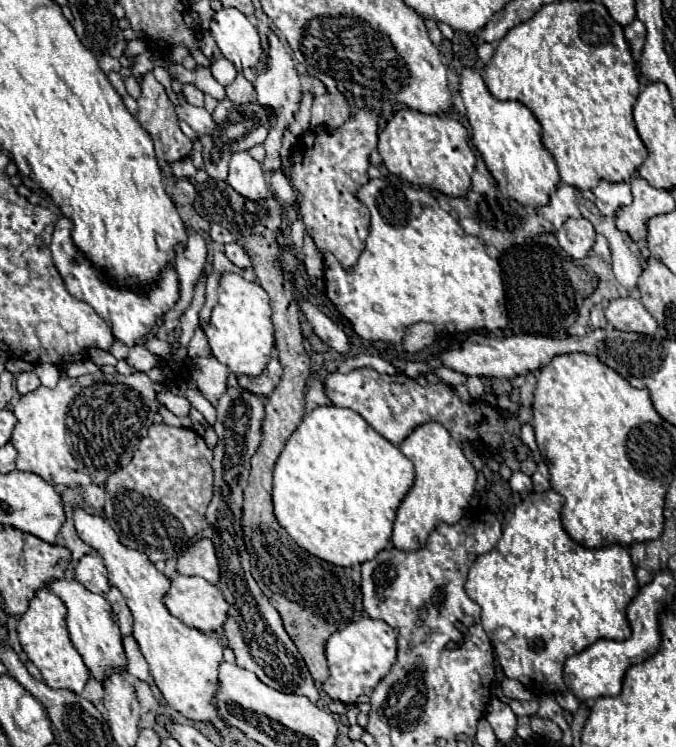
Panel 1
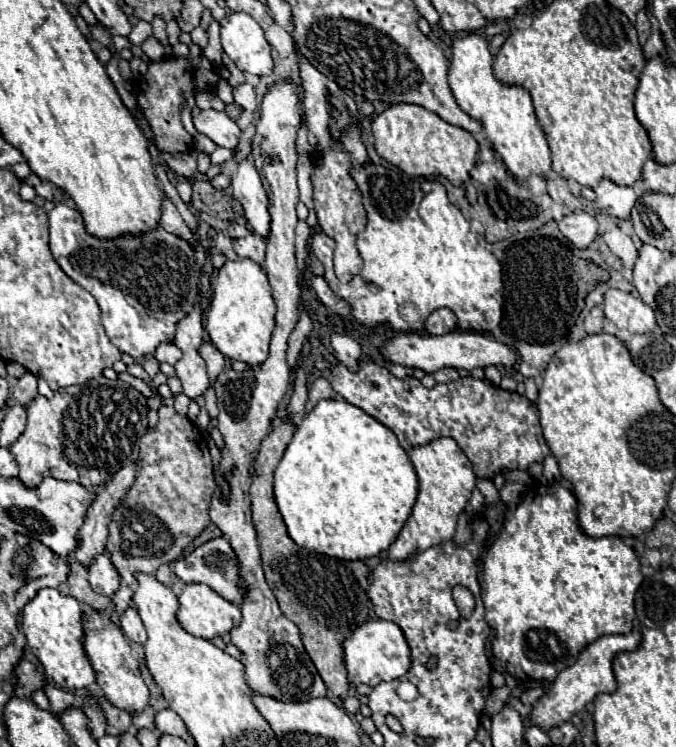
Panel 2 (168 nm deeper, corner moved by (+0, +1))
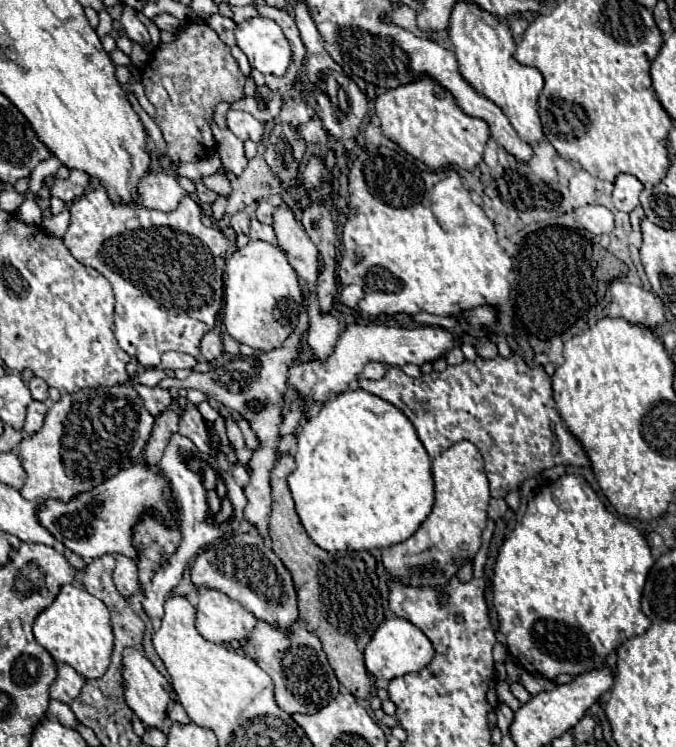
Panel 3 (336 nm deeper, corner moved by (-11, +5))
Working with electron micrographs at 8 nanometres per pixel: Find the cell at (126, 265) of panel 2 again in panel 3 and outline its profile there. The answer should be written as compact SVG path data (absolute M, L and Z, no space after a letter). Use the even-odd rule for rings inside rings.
M97 186L93 190L89 190L85 196L81 196L79 200L75 200L71 206L69 206L69 212L71 212L71 224L67 228L67 234L63 236L63 242L65 246L69 248L69 252L85 266L91 266L95 270L99 270L111 284L113 284L113 290L115 290L115 336L117 336L117 342L119 346L129 354L129 356L135 356L143 368L159 368L161 366L161 356L163 352L167 350L177 350L177 352L183 352L183 354L189 354L189 356L197 356L199 354L199 342L201 338L215 328L215 322L217 322L217 314L219 310L223 308L223 270L225 270L225 254L227 250L231 248L231 242L229 238L221 232L221 230L215 230L215 228L207 228L203 226L201 218L203 218L203 208L191 198L191 196L183 196L179 206L171 212L161 212L161 210L151 210L151 208L145 208L137 202L111 202L109 194L107 194L107 188L105 186Z

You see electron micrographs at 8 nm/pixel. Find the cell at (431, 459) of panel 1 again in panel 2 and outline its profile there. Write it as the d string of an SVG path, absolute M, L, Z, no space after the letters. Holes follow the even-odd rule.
M436 438L424 446L416 446L408 452L408 456L416 468L420 482L418 500L412 508L410 518L402 526L398 538L388 550L390 560L406 560L412 554L428 550L430 546L452 540L456 532L458 514L468 504L470 494L476 486L476 474L472 472L472 464L452 438Z

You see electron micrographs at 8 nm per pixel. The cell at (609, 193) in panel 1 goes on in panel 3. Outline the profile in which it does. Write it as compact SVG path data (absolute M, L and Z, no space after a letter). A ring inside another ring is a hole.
M619 174L615 180L613 190L613 204L621 212L631 212L635 206L639 206L639 194L643 190L643 184L631 176L631 174Z

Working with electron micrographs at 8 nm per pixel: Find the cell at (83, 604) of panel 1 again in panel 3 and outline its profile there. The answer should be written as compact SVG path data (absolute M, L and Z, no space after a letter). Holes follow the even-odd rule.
M127 648L123 652L123 680L125 680L125 698L129 708L149 726L163 730L167 720L167 704L171 700L169 682L157 672L157 668L145 658L143 652L135 648Z

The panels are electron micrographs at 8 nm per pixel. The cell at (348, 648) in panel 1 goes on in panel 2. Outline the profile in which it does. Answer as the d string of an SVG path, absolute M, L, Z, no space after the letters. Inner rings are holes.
M368 620L360 624L344 642L344 662L348 670L350 684L376 686L380 682L390 682L402 678L410 668L410 650L404 640L402 630L388 620Z

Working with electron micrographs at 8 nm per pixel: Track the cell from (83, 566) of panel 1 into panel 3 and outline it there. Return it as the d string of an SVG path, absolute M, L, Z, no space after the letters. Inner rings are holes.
M117 556L117 566L113 570L113 582L117 586L117 590L129 598L133 594L139 592L139 580L137 580L137 562L127 558L127 556Z

